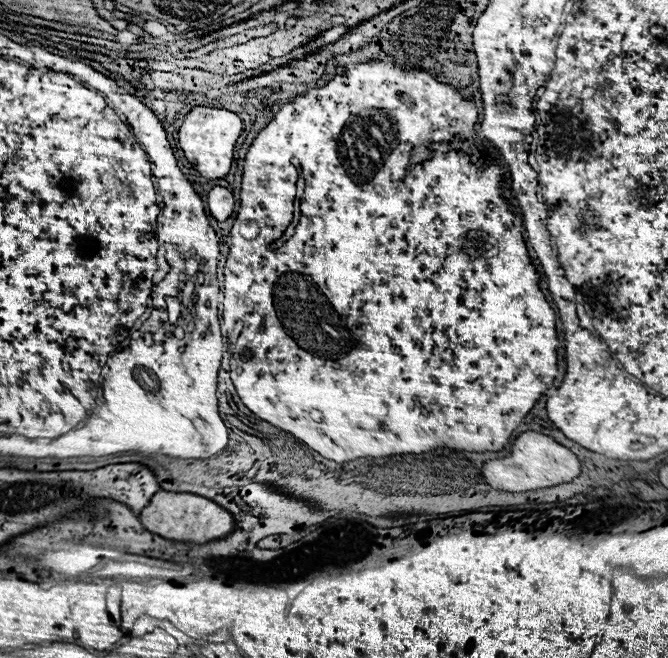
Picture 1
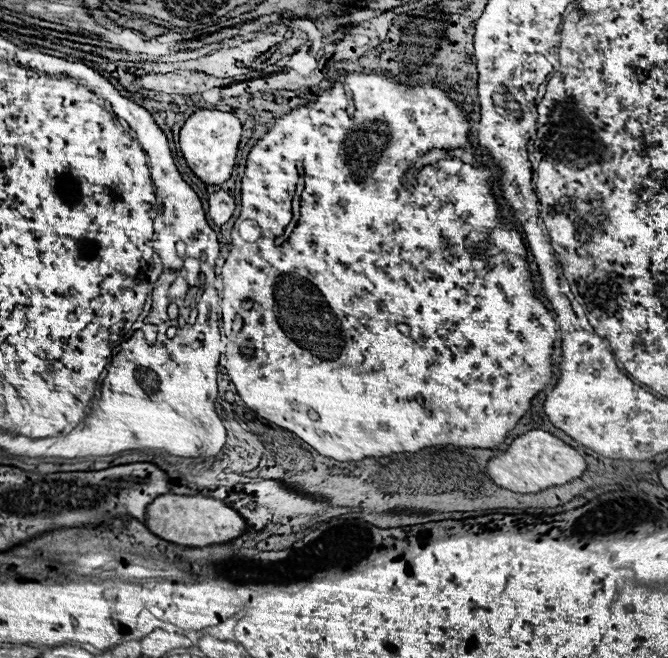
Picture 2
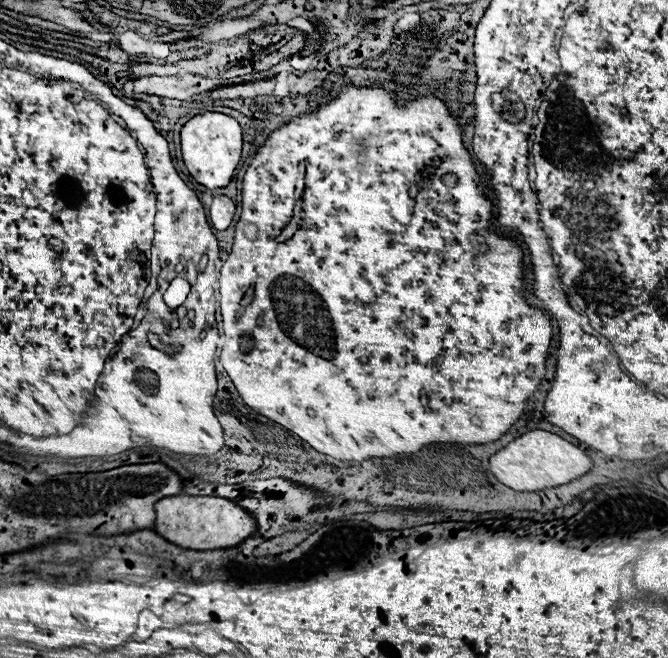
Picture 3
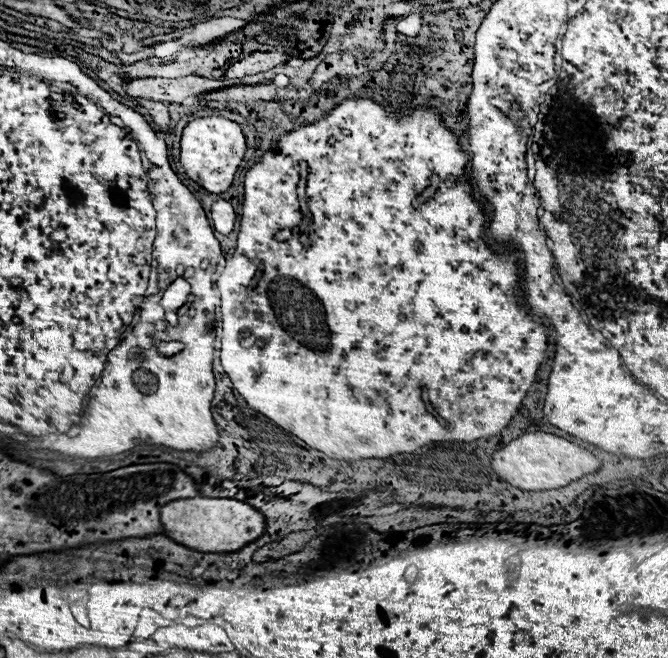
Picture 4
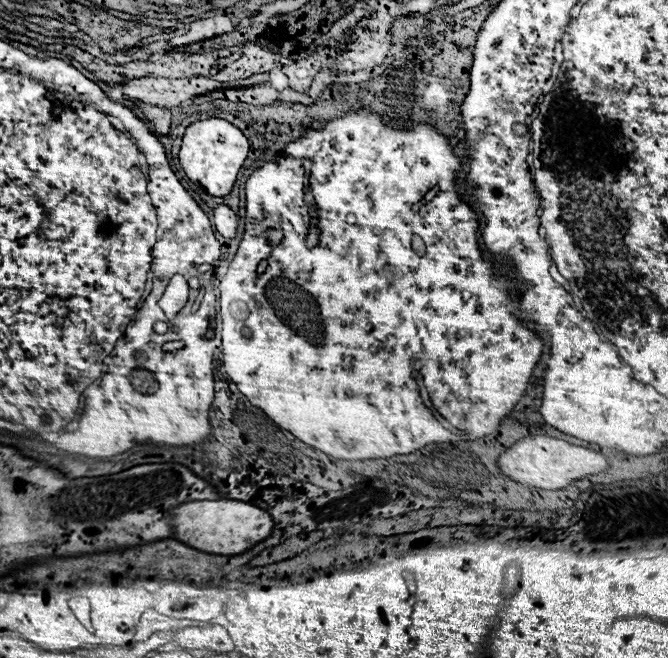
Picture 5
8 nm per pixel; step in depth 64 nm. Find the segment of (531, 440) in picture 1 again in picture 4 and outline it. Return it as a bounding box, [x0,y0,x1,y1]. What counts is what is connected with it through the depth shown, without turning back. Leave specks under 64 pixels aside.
[492,432,600,490]

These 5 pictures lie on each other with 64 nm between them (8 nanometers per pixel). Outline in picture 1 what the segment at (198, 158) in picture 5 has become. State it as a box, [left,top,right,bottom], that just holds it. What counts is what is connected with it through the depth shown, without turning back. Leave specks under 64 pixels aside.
[180,106,242,180]

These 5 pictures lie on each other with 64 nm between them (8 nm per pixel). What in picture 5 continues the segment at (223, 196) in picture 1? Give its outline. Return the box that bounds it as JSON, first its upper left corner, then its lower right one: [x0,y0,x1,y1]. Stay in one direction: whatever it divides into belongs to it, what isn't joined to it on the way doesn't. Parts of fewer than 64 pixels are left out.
[214,204,238,238]

